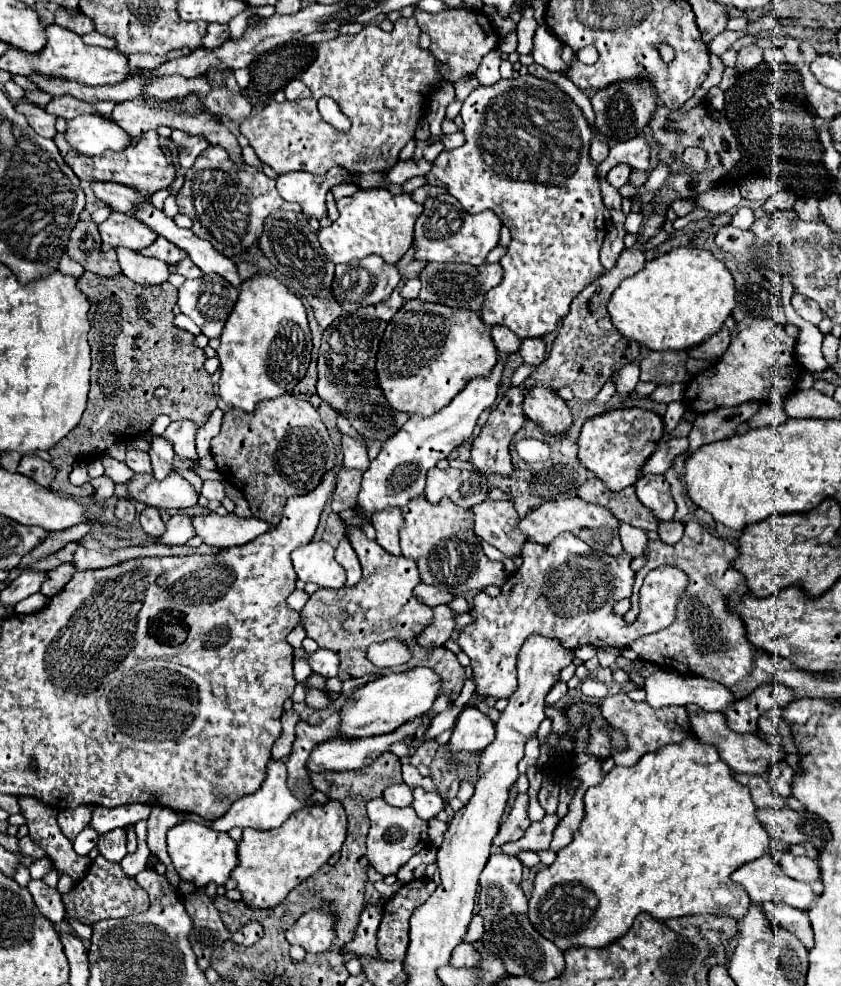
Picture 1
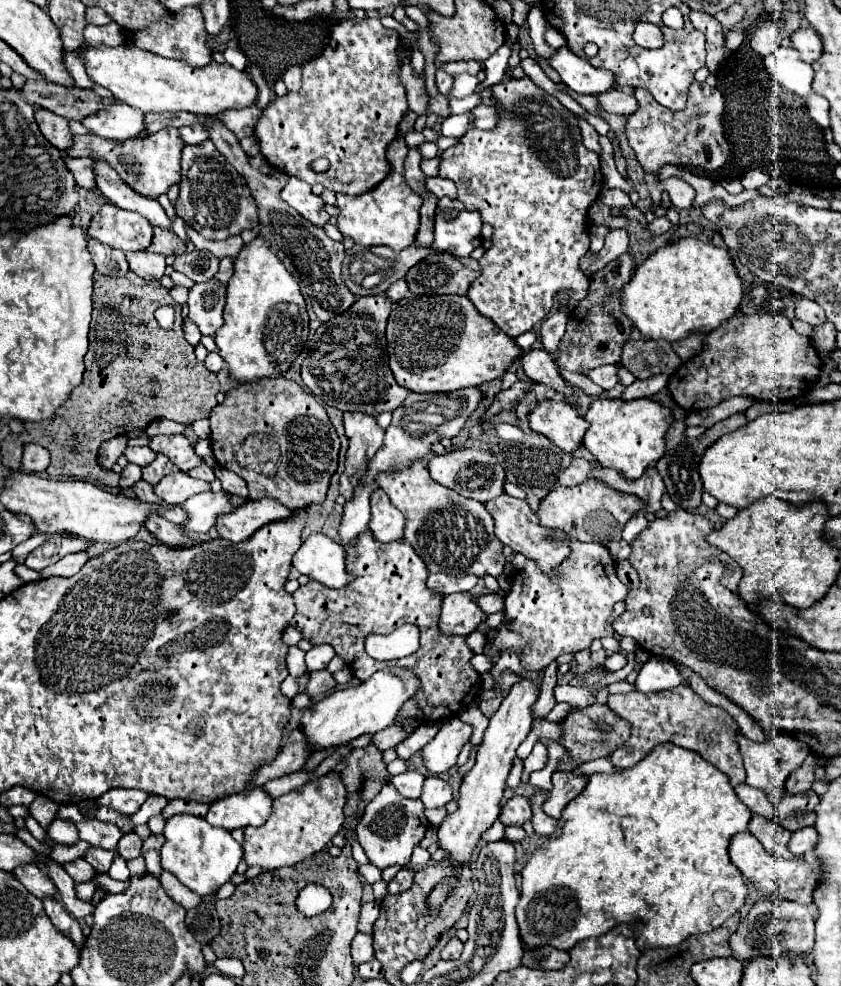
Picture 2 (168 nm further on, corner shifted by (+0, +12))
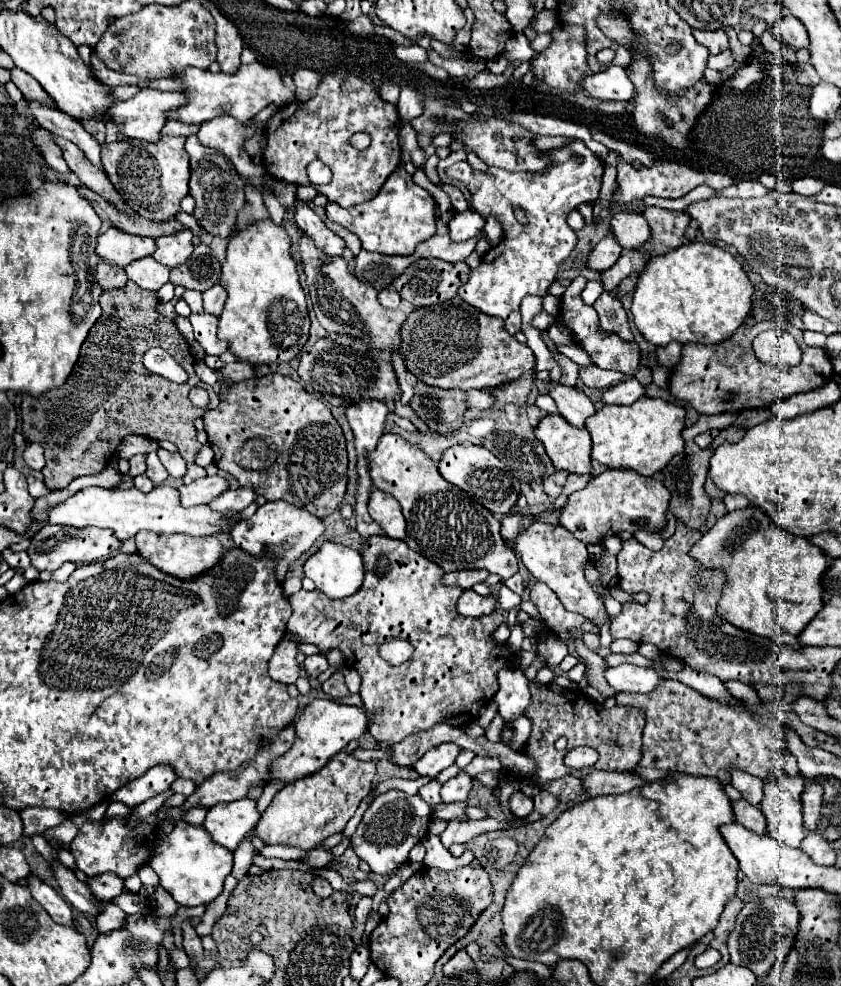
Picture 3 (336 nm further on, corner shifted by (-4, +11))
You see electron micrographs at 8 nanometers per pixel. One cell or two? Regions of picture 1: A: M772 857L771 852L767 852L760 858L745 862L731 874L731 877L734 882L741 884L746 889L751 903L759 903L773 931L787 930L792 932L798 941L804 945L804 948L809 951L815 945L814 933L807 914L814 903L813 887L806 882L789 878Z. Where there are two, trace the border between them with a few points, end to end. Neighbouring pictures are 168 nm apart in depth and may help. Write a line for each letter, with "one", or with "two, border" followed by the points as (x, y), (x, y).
A: two, border (760, 906), (764, 902), (771, 900), (806, 911)

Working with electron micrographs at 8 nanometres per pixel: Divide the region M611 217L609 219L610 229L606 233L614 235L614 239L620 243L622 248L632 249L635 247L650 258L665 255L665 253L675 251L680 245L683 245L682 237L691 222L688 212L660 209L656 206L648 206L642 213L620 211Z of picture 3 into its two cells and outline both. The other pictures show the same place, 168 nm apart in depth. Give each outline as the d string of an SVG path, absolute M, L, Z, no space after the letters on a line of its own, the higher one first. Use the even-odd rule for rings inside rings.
M648 206L641 214L648 223L650 239L640 247L636 247L638 251L651 258L675 251L683 245L682 237L691 222L688 212Z
M620 211L609 219L608 232L624 249L640 247L650 239L648 223L641 213Z

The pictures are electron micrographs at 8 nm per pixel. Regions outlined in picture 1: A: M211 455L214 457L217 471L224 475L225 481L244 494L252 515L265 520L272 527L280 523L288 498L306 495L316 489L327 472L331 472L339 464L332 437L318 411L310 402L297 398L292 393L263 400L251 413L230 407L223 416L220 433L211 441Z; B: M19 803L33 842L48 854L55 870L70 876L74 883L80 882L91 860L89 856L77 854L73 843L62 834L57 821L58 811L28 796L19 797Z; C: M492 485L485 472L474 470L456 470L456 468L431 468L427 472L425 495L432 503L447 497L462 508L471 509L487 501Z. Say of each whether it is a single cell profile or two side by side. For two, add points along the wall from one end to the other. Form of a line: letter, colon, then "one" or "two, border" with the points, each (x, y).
A: one
B: one
C: one

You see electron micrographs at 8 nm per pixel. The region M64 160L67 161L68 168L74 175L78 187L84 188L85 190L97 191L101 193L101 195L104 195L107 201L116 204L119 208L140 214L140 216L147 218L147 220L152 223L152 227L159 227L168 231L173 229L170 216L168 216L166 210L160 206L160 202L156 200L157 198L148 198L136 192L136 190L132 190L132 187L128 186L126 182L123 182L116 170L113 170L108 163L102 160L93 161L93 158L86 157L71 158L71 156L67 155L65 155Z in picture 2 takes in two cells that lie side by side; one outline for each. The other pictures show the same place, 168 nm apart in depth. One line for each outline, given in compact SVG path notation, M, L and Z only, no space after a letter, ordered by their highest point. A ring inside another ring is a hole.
M65 155L64 160L67 161L68 168L74 175L78 187L85 190L99 191L93 158L71 158L71 156Z
M102 160L95 161L95 174L98 192L104 195L107 201L116 204L123 210L129 210L147 218L152 223L152 227L168 231L173 229L170 216L160 206L157 198L148 198L136 190L132 190L132 187L123 182L116 170L113 170L108 163Z

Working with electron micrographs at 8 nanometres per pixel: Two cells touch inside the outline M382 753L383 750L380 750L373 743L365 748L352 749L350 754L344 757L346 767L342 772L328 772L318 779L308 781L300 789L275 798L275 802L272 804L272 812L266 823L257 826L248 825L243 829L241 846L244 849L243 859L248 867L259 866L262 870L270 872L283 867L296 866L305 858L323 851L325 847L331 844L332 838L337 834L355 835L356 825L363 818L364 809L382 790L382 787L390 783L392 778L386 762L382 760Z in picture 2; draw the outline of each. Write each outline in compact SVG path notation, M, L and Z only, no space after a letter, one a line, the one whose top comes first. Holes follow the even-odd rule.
M370 743L365 748L352 749L350 754L344 757L346 767L342 772L339 772L347 793L347 801L343 811L345 819L341 828L344 836L355 835L356 825L363 818L364 809L368 803L377 796L383 786L390 783L392 776L388 772L386 762L382 760L382 753L383 750Z
M328 772L318 779L308 781L300 789L275 798L272 812L262 825L248 825L243 829L243 859L250 866L259 866L266 872L296 866L305 858L320 853L331 844L334 836L342 834L345 819L344 807L347 793L341 776Z

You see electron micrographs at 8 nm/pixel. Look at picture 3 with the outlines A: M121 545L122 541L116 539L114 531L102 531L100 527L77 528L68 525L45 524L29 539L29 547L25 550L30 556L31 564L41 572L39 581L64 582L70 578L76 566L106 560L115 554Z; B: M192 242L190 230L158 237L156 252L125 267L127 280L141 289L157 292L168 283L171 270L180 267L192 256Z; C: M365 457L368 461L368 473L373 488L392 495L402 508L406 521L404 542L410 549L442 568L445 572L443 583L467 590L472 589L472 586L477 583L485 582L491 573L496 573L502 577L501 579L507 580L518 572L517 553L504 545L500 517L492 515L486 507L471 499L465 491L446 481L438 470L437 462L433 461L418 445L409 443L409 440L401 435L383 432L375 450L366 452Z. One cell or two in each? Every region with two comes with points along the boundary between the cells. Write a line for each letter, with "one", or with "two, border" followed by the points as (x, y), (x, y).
A: two, border (76, 565), (67, 561), (53, 570), (43, 570), (41, 572)
B: two, border (150, 256), (161, 262), (171, 269)
C: two, border (445, 572), (466, 568), (485, 568), (490, 573)

